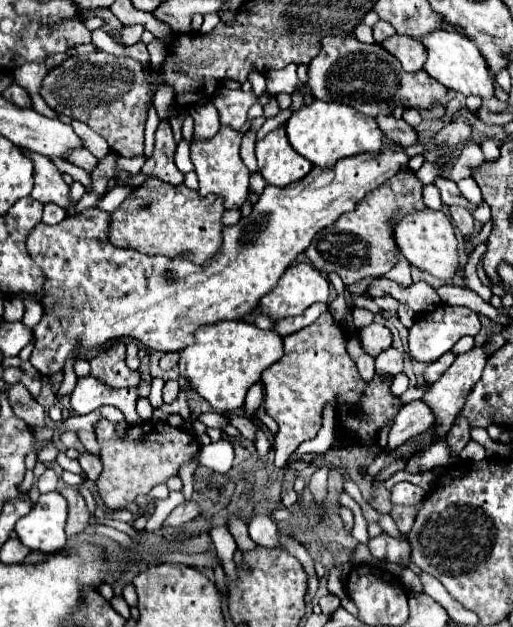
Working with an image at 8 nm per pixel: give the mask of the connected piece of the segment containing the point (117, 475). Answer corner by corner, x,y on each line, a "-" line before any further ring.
99,421
97,429
97,441
101,445
101,463
103,471
97,479
95,487
99,489
99,495
103,503
115,511
123,509
129,503
135,501
137,495
149,493
155,485
165,483
171,475
177,475
179,467
197,455
199,445
193,435
189,435
183,429
169,427
163,421
145,421
145,425
127,427
125,437
115,435
115,423

